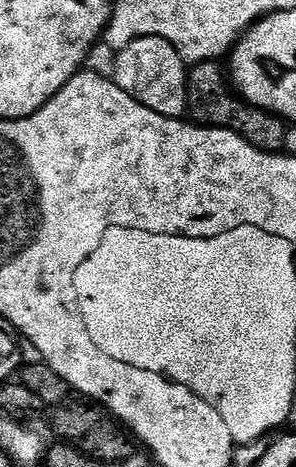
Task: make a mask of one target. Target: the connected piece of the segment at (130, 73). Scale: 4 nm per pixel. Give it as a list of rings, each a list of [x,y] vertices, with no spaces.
[[[141,35],[123,51],[117,52],[115,59],[118,60],[114,63],[112,78],[115,85],[124,89],[124,93],[140,101],[140,105],[160,113],[165,119],[181,119],[187,114],[188,67],[171,43],[155,35]]]

